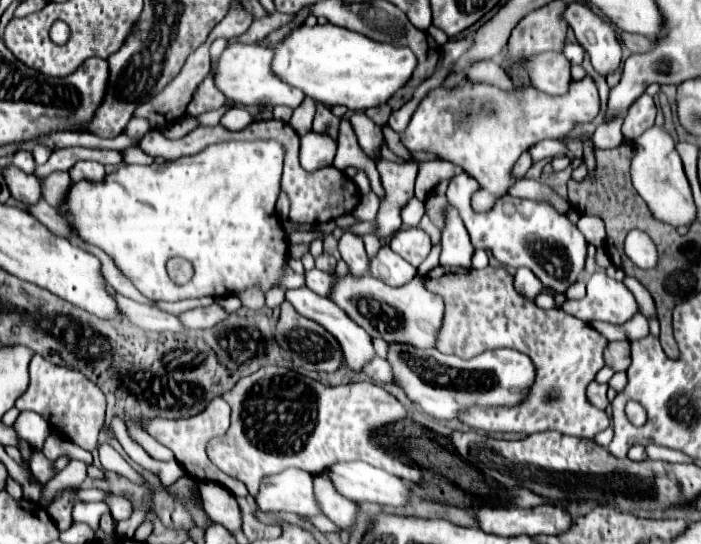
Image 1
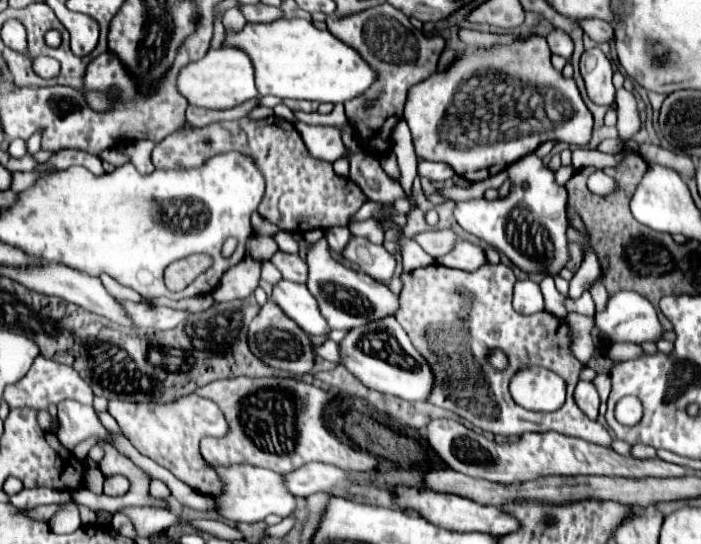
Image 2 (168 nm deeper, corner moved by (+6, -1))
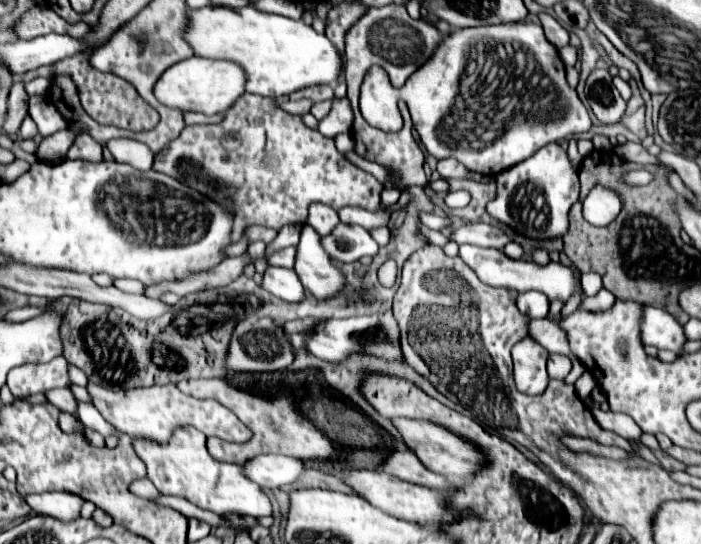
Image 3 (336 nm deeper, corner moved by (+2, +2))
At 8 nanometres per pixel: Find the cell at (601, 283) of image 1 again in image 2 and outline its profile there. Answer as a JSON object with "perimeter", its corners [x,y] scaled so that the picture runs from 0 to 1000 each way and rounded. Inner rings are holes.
{"perimeter":[[[882,535],[879,542],[870,542],[864,568],[850,579],[850,601],[859,605],[864,619],[873,623],[873,631],[907,631],[907,634],[916,634],[922,627],[939,631],[947,612],[930,557],[904,535]]]}

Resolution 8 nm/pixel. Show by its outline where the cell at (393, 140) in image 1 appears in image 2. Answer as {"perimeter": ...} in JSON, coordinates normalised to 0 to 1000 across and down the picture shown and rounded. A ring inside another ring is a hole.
{"perimeter":[[[599,296],[596,318],[611,325],[613,333],[639,333],[648,325],[648,311],[636,300],[616,300],[616,296]]]}

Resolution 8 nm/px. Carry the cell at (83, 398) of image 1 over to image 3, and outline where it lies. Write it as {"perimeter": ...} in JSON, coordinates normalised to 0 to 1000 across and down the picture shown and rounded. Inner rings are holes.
{"perimeter":[[[88,654],[63,669],[34,669],[34,673],[17,676],[9,706],[20,724],[20,732],[37,732],[74,713],[103,710],[97,695],[97,665]]]}

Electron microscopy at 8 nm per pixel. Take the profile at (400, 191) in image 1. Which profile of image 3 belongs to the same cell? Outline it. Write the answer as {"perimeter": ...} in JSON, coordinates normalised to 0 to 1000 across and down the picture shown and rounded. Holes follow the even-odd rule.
{"perimeter":[[[602,410],[598,412],[598,417],[612,443],[621,450],[632,454],[641,443],[632,428],[612,421]]]}

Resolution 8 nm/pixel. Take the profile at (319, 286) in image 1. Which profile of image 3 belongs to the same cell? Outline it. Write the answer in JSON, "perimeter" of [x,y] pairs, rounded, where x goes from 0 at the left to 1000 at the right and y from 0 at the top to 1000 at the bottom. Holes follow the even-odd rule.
{"perimeter":[[[422,452],[405,456],[397,467],[391,467],[382,485],[385,489],[402,489],[402,493],[419,493],[419,474],[422,474]]]}

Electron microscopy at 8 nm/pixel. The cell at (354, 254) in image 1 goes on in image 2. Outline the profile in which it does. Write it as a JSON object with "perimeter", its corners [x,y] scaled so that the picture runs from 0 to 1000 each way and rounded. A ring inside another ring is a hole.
{"perimeter":[[[471,417],[462,425],[462,436],[465,436],[474,461],[488,465],[488,458],[494,454],[494,443],[499,443],[502,432],[499,432],[496,417]]]}

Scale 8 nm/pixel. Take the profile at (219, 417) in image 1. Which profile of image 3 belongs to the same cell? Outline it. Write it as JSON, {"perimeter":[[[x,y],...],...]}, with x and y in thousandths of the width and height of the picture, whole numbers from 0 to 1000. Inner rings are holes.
{"perimeter":[[[128,702],[126,721],[131,728],[131,743],[143,754],[143,761],[165,783],[171,794],[185,798],[188,805],[208,805],[220,813],[240,813],[243,798],[254,783],[277,783],[294,801],[311,801],[328,813],[351,813],[357,809],[359,794],[337,768],[334,757],[320,750],[314,739],[305,735],[282,735],[265,728],[254,717],[251,706],[237,710],[214,710],[214,713],[191,713],[191,717],[151,717]]]}

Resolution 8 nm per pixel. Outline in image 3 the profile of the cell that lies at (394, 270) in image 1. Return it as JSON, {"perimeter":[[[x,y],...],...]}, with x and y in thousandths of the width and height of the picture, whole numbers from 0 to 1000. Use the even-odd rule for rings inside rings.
{"perimeter":[[[499,412],[479,415],[474,430],[459,438],[459,449],[471,474],[482,482],[508,482],[516,471],[536,471],[542,460],[525,423]]]}

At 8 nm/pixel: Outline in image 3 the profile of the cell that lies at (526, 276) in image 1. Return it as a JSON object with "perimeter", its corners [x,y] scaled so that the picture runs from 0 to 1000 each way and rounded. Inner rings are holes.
{"perimeter":[[[742,537],[736,548],[739,570],[756,585],[779,585],[782,581],[782,548],[773,537]]]}

